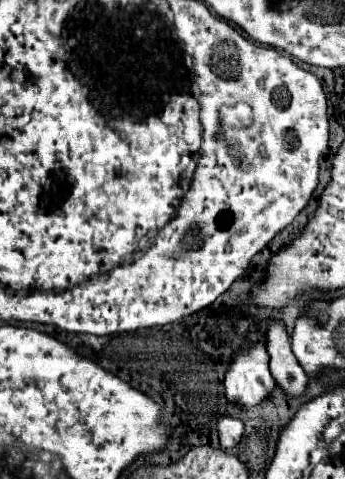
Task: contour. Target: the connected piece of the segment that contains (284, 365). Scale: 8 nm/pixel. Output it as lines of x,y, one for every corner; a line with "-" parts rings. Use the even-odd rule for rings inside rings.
281,319
267,321
267,351
275,381
285,389
287,395
301,395
307,385
307,375
291,351
291,339

